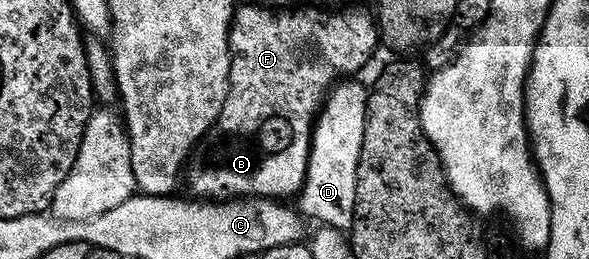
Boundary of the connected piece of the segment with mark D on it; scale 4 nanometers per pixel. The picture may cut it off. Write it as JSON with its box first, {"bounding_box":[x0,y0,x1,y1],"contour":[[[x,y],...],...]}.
{"bounding_box":[296,80,368,231],"contour":[[[342,80],[333,85],[325,97],[321,112],[313,125],[312,145],[308,154],[304,182],[296,203],[299,213],[314,218],[321,225],[341,231],[351,229],[356,205],[357,168],[365,130],[368,91],[359,80]]]}

